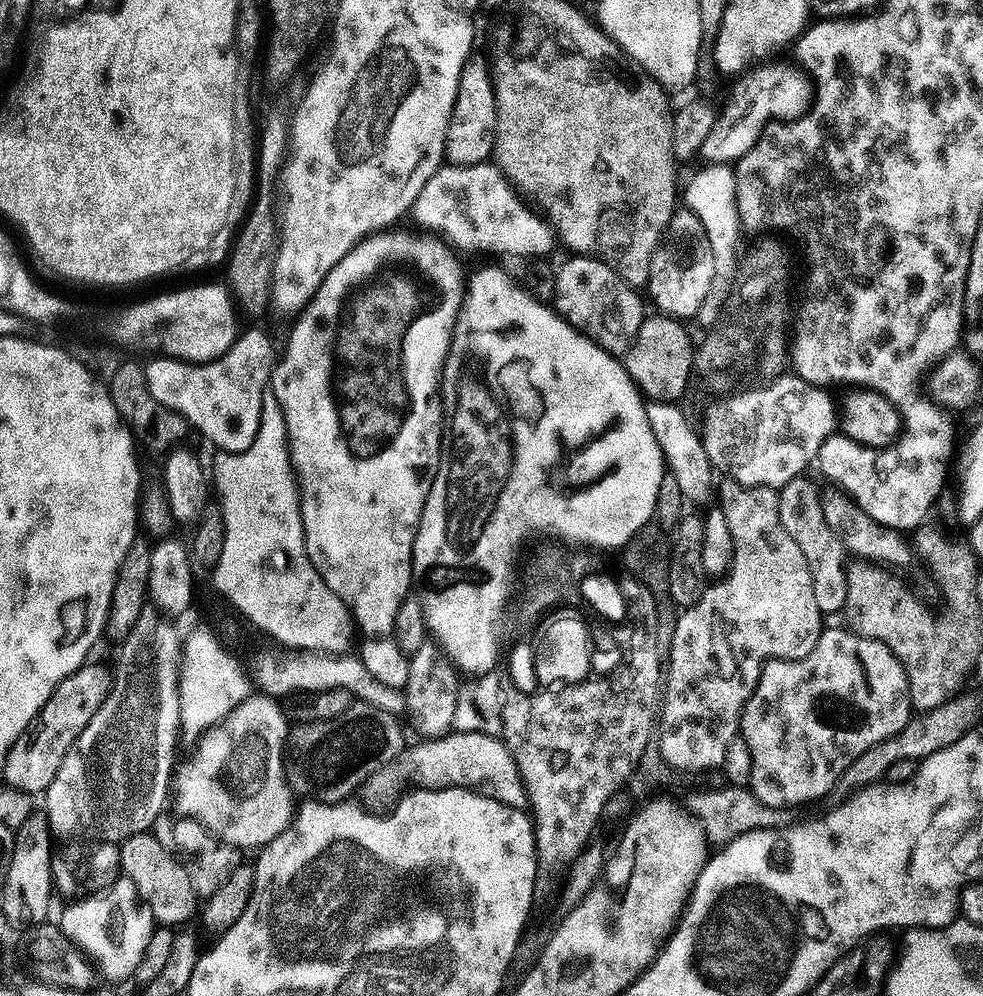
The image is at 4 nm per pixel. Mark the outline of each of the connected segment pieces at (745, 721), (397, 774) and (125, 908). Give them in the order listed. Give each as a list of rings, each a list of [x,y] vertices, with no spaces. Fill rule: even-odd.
[[[825,627],[821,631],[814,650],[810,650],[810,654],[806,654],[806,658],[801,660],[770,660],[764,665],[764,670],[756,683],[754,694],[748,699],[744,707],[744,713],[740,715],[739,735],[746,742],[746,746],[750,746],[750,758],[752,759],[750,791],[760,799],[760,803],[766,806],[789,810],[795,809],[795,804],[806,804],[810,800],[820,800],[824,795],[827,797],[833,786],[838,782],[838,778],[854,762],[854,758],[866,754],[866,750],[870,750],[872,746],[878,746],[883,740],[889,740],[891,736],[897,736],[907,726],[913,715],[912,699],[908,693],[908,675],[902,666],[902,662],[898,662],[895,654],[882,642],[871,640],[865,636],[857,636],[847,627]]]
[[[453,730],[447,736],[428,738],[420,743],[424,744],[416,744],[413,748],[412,745],[405,747],[398,759],[392,760],[369,780],[364,781],[362,793],[364,792],[365,805],[391,805],[409,786],[465,788],[486,798],[494,798],[511,808],[524,808],[528,804],[528,791],[524,788],[524,780],[500,736]]]
[[[124,875],[117,876],[115,882],[105,892],[93,892],[85,895],[77,904],[68,904],[64,913],[58,917],[60,928],[84,951],[85,956],[94,962],[101,977],[108,980],[124,980],[135,973],[142,954],[146,954],[146,942],[154,927],[152,912],[140,899],[134,882]]]

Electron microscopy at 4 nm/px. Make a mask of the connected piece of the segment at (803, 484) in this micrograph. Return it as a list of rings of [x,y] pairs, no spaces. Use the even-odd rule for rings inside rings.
[[[795,476],[781,486],[778,490],[778,514],[782,526],[786,526],[786,534],[790,534],[794,542],[798,542],[798,550],[802,550],[810,566],[814,602],[818,602],[818,610],[822,614],[839,613],[846,602],[848,590],[849,565],[844,564],[844,541],[841,533],[836,528],[832,529],[832,524],[824,513],[824,504],[820,501],[820,488],[810,476]]]

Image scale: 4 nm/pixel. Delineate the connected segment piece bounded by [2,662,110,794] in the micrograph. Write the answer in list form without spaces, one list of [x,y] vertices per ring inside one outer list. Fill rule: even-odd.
[[[85,663],[84,667],[70,674],[56,687],[30,727],[18,738],[18,742],[14,742],[14,746],[10,746],[10,754],[2,765],[3,783],[20,792],[47,793],[50,782],[54,782],[54,774],[58,774],[58,766],[62,766],[62,758],[78,734],[82,734],[84,724],[90,722],[108,692],[109,669],[107,672],[102,665],[92,663]]]

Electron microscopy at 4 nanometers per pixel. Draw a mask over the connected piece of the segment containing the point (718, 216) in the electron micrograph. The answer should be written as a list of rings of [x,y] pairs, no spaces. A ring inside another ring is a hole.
[[[704,166],[704,169],[688,184],[688,189],[683,189],[682,200],[686,203],[687,211],[702,222],[704,232],[710,242],[712,261],[714,262],[714,274],[716,279],[712,281],[712,289],[706,294],[698,313],[701,329],[707,330],[719,321],[724,305],[730,291],[730,281],[738,272],[738,252],[736,256],[736,243],[740,240],[742,225],[740,215],[736,209],[736,173],[728,166]]]

